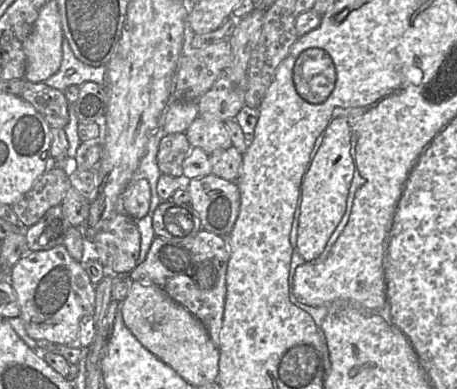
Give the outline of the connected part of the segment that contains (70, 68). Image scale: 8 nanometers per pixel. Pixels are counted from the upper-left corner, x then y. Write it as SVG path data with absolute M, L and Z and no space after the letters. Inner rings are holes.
M63 38L62 62L59 70L43 81L47 86L64 91L68 86L80 86L85 82L102 85L106 73L106 66L89 66L74 55L68 40Z

